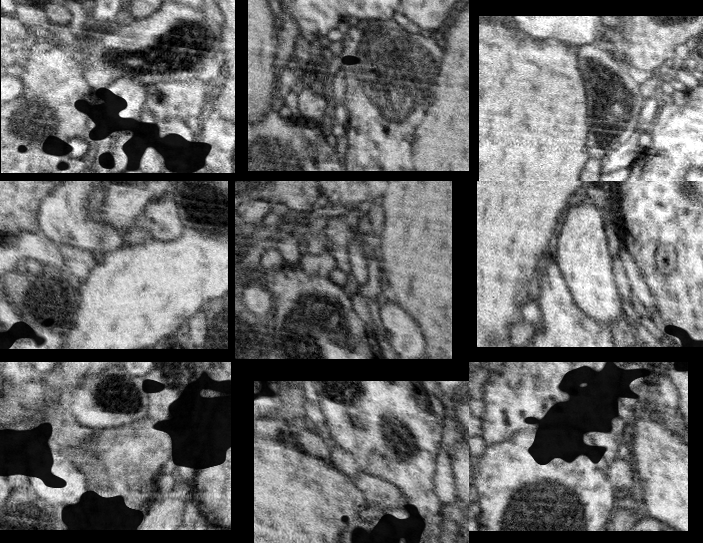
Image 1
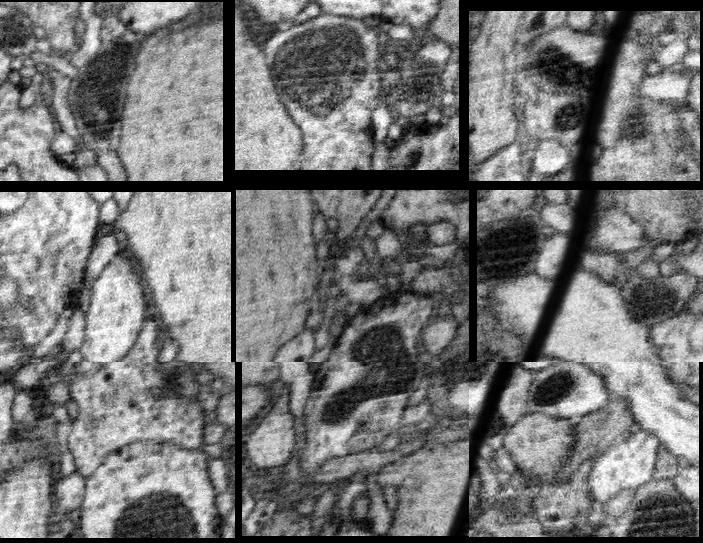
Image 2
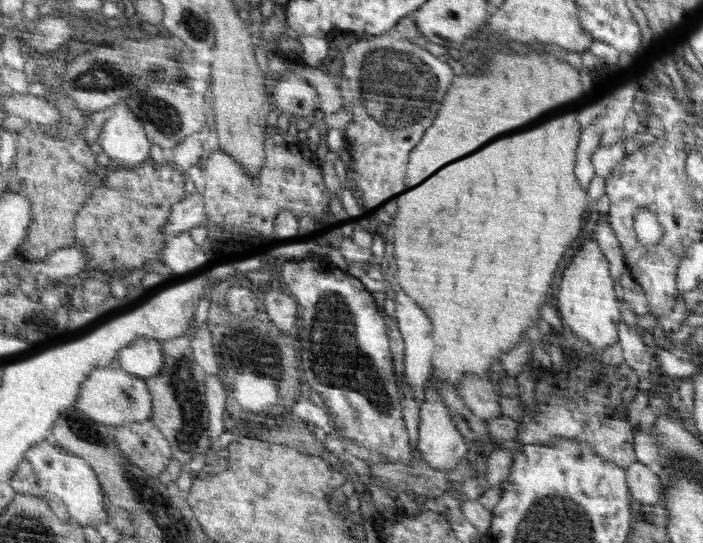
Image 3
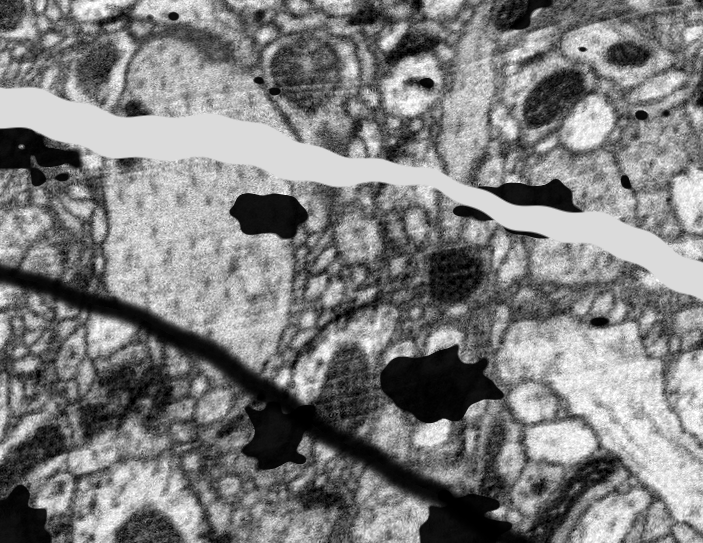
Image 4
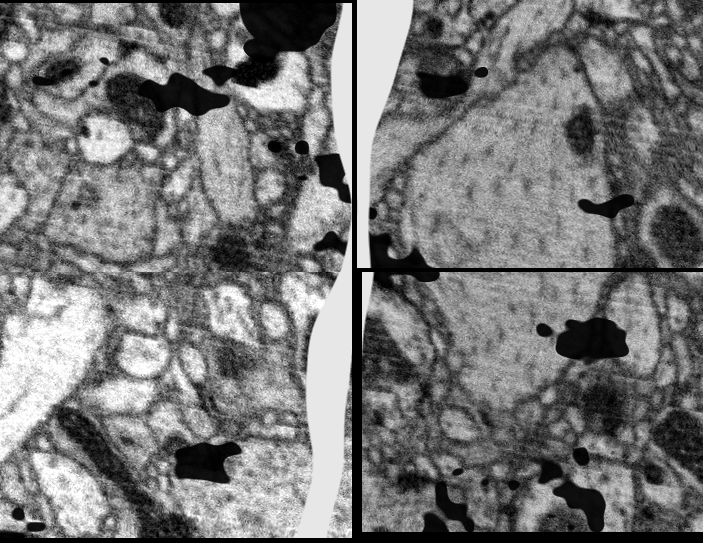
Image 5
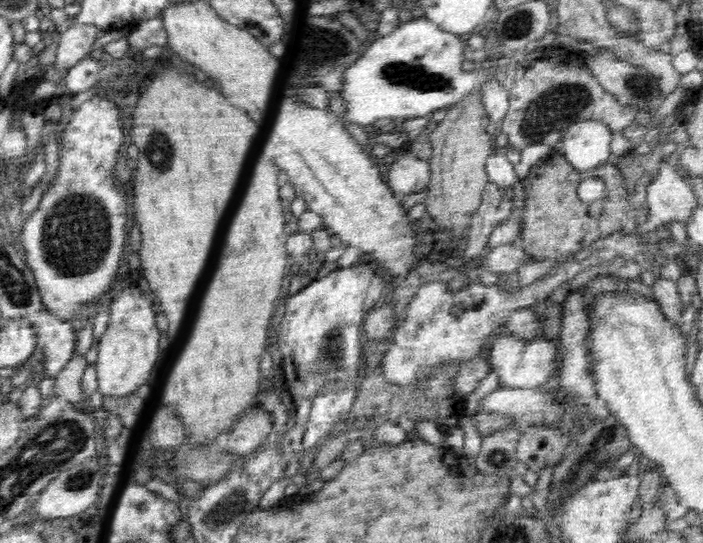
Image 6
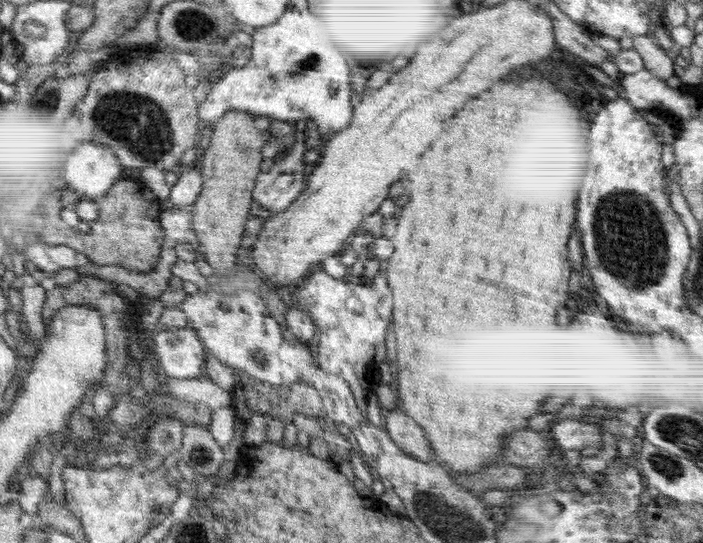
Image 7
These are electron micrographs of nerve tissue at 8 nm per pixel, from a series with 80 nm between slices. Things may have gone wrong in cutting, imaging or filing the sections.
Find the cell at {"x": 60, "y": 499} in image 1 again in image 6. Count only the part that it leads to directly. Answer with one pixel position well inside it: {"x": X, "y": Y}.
{"x": 590, "y": 523}

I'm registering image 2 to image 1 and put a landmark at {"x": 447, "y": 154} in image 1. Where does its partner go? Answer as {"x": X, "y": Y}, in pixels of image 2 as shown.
{"x": 266, "y": 153}

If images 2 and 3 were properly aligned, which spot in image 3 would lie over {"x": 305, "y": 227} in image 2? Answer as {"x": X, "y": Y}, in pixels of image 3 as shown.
{"x": 405, "y": 213}

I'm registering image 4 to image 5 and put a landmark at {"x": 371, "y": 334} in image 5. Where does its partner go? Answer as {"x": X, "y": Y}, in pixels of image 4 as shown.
{"x": 345, "y": 376}

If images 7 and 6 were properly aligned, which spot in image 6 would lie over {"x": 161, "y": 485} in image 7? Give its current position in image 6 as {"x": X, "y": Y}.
{"x": 536, "y": 490}

